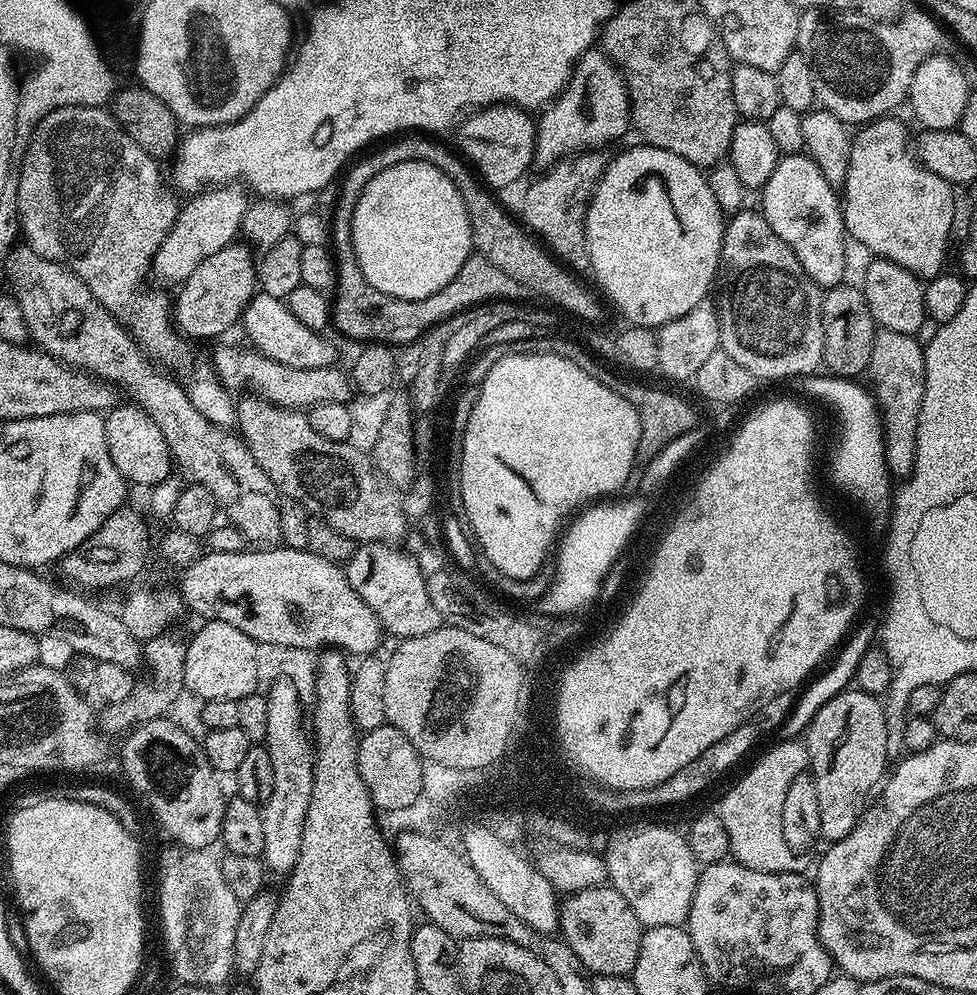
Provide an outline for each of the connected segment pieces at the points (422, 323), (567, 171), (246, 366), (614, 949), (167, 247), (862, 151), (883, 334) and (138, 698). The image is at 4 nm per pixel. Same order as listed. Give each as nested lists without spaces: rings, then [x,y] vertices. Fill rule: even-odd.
[[[348,208],[344,212],[333,211],[330,216],[330,247],[336,258],[336,286],[334,299],[331,301],[331,323],[344,336],[361,342],[375,342],[389,346],[403,346],[417,343],[427,336],[436,324],[451,318],[459,312],[465,312],[488,301],[511,300],[519,301],[522,289],[504,276],[494,262],[486,257],[473,254],[458,270],[442,290],[430,294],[421,300],[399,300],[390,294],[382,294],[366,280],[366,274],[358,266],[358,258],[354,254],[352,241],[352,219],[348,216]]]
[[[589,150],[577,152],[575,156],[565,156],[551,168],[541,171],[541,176],[524,192],[524,216],[529,224],[527,227],[536,228],[535,235],[544,236],[543,243],[572,270],[589,267],[584,226],[580,222],[586,218],[588,202],[592,199],[595,186],[604,172],[604,154],[600,150]],[[564,220],[576,220],[576,224],[564,224]]]
[[[220,348],[212,356],[211,371],[229,390],[248,387],[244,389],[262,400],[269,400],[280,408],[297,410],[307,410],[319,404],[348,404],[354,395],[349,373],[339,372],[339,367],[294,370],[294,366],[282,366],[260,352],[244,348]]]
[[[611,886],[573,892],[560,904],[559,935],[590,971],[607,976],[627,977],[638,961],[642,926],[630,910],[630,902]]]
[[[213,186],[197,193],[188,205],[176,213],[176,221],[162,246],[154,254],[150,269],[151,279],[160,284],[178,286],[184,282],[206,258],[218,254],[240,236],[242,218],[246,214],[250,200],[244,197],[245,189],[240,186]]]
[[[881,118],[871,121],[863,125],[863,127],[853,135],[852,149],[850,150],[850,170],[846,170],[846,182],[842,189],[844,227],[847,235],[851,237],[851,239],[853,236],[862,247],[869,248],[869,250],[872,251],[871,255],[873,257],[894,262],[898,266],[910,270],[918,277],[935,278],[945,271],[944,255],[948,252],[948,239],[952,236],[952,223],[956,220],[956,200],[952,197],[954,188],[953,185],[947,184],[938,174],[934,174],[930,170],[924,168],[924,165],[921,164],[910,151],[910,136],[908,140],[908,132],[904,129],[903,122],[892,119],[896,118]]]
[[[877,327],[866,373],[884,428],[886,466],[896,478],[911,476],[918,454],[918,418],[922,414],[922,398],[928,390],[928,357],[925,345],[918,341],[916,336]]]
[[[165,630],[160,636],[155,636],[149,640],[143,641],[142,644],[142,664],[146,669],[148,667],[148,680],[137,679],[130,690],[130,698],[122,698],[122,702],[114,702],[113,704],[104,704],[101,712],[98,712],[98,728],[101,733],[120,732],[119,734],[127,734],[132,731],[136,725],[142,722],[150,722],[158,720],[169,715],[168,712],[172,708],[172,703],[179,698],[180,692],[185,691],[184,687],[184,667],[186,666],[186,650],[187,643],[176,636],[171,636],[171,631]]]

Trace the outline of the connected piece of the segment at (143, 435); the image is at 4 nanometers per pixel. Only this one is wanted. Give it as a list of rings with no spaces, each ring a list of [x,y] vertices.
[[[124,402],[104,416],[104,425],[110,458],[114,466],[118,466],[118,474],[122,474],[129,485],[151,486],[162,482],[173,473],[174,461],[166,446],[166,438],[162,430],[158,430],[158,422],[154,422],[150,414],[146,414],[131,402]]]

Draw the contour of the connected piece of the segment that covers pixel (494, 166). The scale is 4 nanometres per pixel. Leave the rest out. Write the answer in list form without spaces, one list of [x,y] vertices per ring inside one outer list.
[[[507,103],[485,106],[463,117],[465,120],[460,128],[459,151],[489,189],[508,188],[511,184],[518,183],[523,178],[524,171],[533,167],[536,155],[536,120],[528,116],[531,115],[525,109]]]

